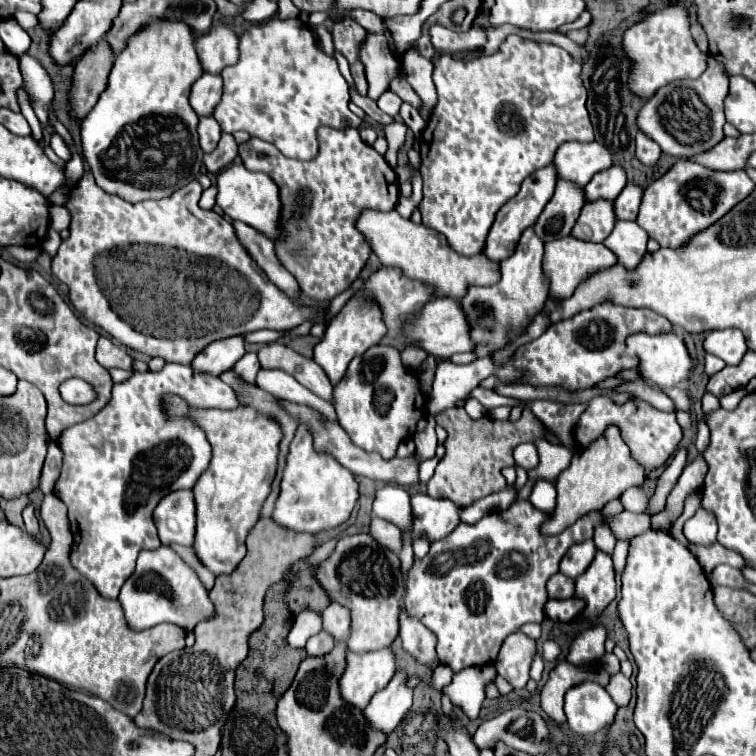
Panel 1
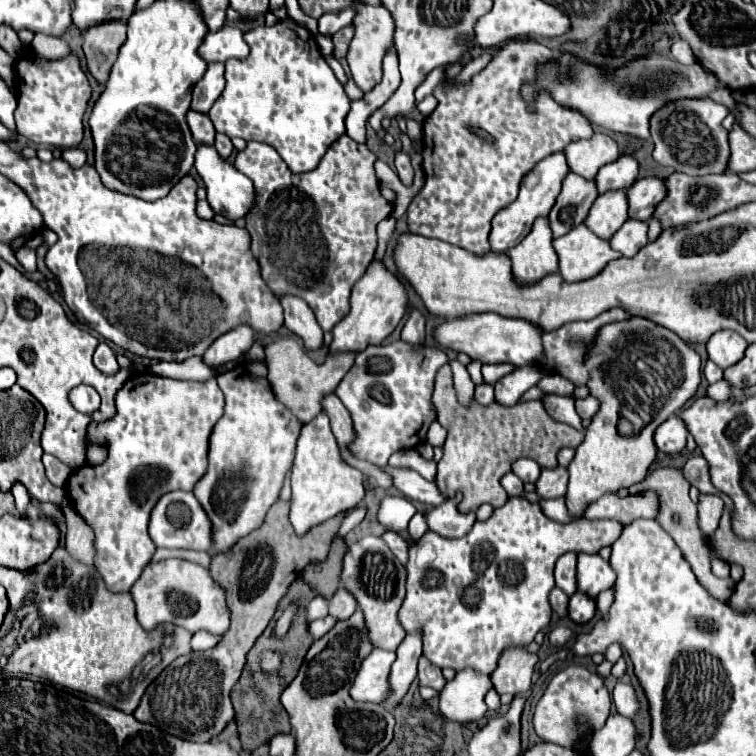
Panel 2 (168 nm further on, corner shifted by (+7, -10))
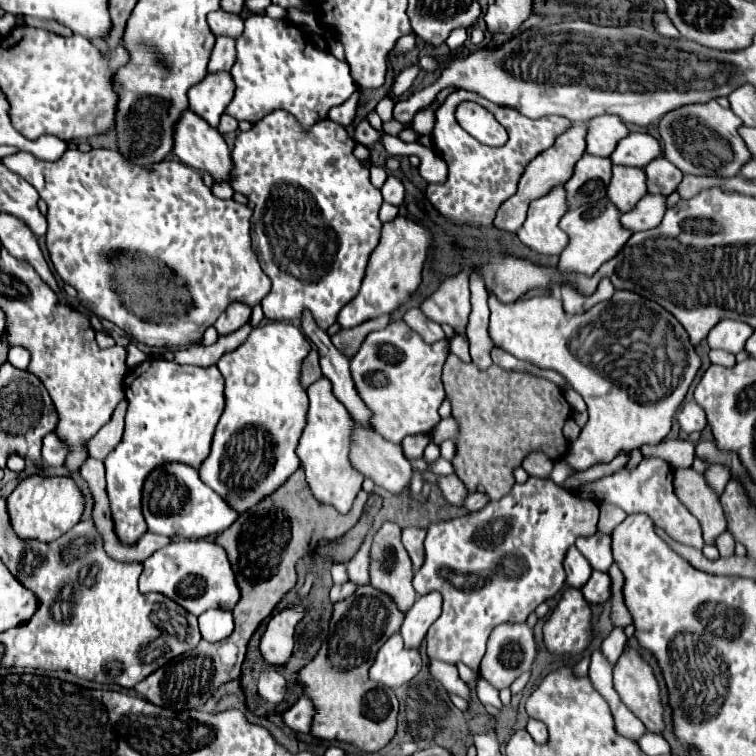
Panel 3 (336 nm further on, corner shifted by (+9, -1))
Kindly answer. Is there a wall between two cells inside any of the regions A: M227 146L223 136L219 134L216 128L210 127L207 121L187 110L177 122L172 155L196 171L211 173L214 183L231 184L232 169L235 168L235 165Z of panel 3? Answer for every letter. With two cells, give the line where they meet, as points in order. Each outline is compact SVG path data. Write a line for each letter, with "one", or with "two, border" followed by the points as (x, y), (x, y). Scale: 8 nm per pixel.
A: one

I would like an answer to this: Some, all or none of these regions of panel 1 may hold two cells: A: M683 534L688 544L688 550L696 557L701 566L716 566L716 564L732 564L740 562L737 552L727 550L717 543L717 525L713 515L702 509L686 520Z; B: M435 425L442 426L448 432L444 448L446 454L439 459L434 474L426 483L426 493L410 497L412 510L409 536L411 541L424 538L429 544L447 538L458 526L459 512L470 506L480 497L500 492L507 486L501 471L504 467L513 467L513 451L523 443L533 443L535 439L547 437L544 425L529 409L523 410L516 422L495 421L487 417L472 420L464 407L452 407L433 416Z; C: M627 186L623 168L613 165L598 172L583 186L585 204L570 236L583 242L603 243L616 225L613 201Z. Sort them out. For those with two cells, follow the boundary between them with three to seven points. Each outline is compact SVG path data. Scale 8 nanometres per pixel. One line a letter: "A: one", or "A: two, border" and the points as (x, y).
A: two, border (716, 542), (713, 541), (707, 546), (698, 546), (695, 543), (690, 544)
B: two, border (425, 493), (432, 498), (449, 499), (461, 508)
C: two, border (612, 201), (600, 198), (585, 203)

